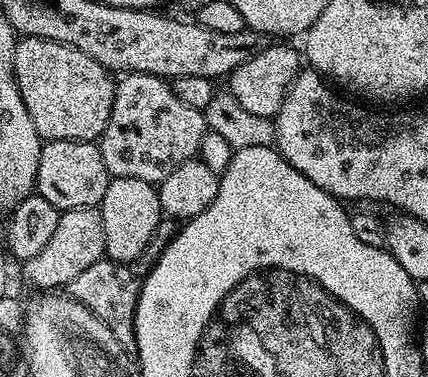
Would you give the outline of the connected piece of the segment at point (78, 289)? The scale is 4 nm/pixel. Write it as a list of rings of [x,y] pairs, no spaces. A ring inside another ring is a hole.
[[[161,220],[156,229],[156,235],[143,252],[142,260],[114,262],[105,256],[94,264],[90,264],[90,268],[83,270],[79,276],[74,276],[72,283],[66,287],[71,297],[76,298],[86,308],[90,308],[94,316],[101,318],[110,327],[114,332],[114,340],[118,340],[118,344],[122,344],[122,348],[126,351],[132,352],[136,349],[136,309],[144,277],[148,274],[150,267],[160,259],[164,247],[176,233],[178,233],[178,226],[175,221]]]

